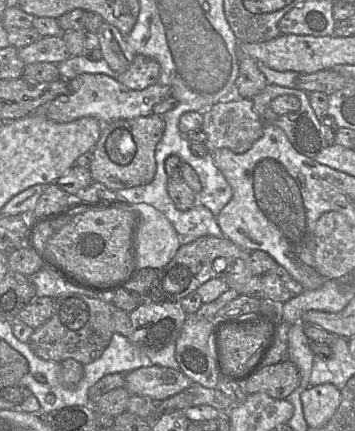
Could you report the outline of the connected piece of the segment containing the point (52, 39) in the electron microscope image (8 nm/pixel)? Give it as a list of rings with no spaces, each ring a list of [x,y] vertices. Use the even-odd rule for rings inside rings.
[[[62,34],[41,37],[37,42],[18,49],[18,55],[25,65],[36,62],[59,64],[70,58]]]

